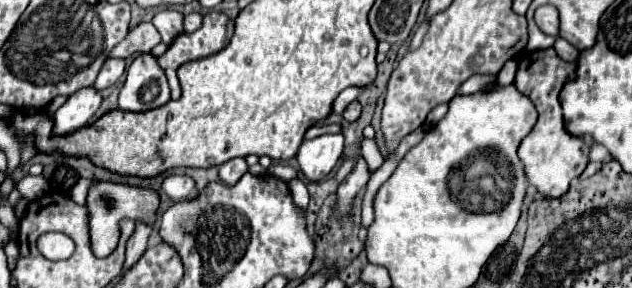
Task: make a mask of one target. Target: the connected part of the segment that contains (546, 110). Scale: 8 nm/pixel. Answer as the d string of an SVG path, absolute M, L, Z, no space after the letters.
M548 47L548 49L540 49L524 55L524 59L520 59L518 63L518 73L514 79L514 85L518 87L518 91L530 97L530 101L536 105L536 111L540 115L536 129L532 129L522 139L518 147L518 157L524 165L528 185L536 187L538 193L548 199L562 197L568 191L570 181L578 177L588 163L588 145L584 143L584 139L572 137L566 133L562 123L562 109L558 101L558 93L564 81L568 79L568 75L574 73L574 67L576 63L562 61L556 55L556 51Z

